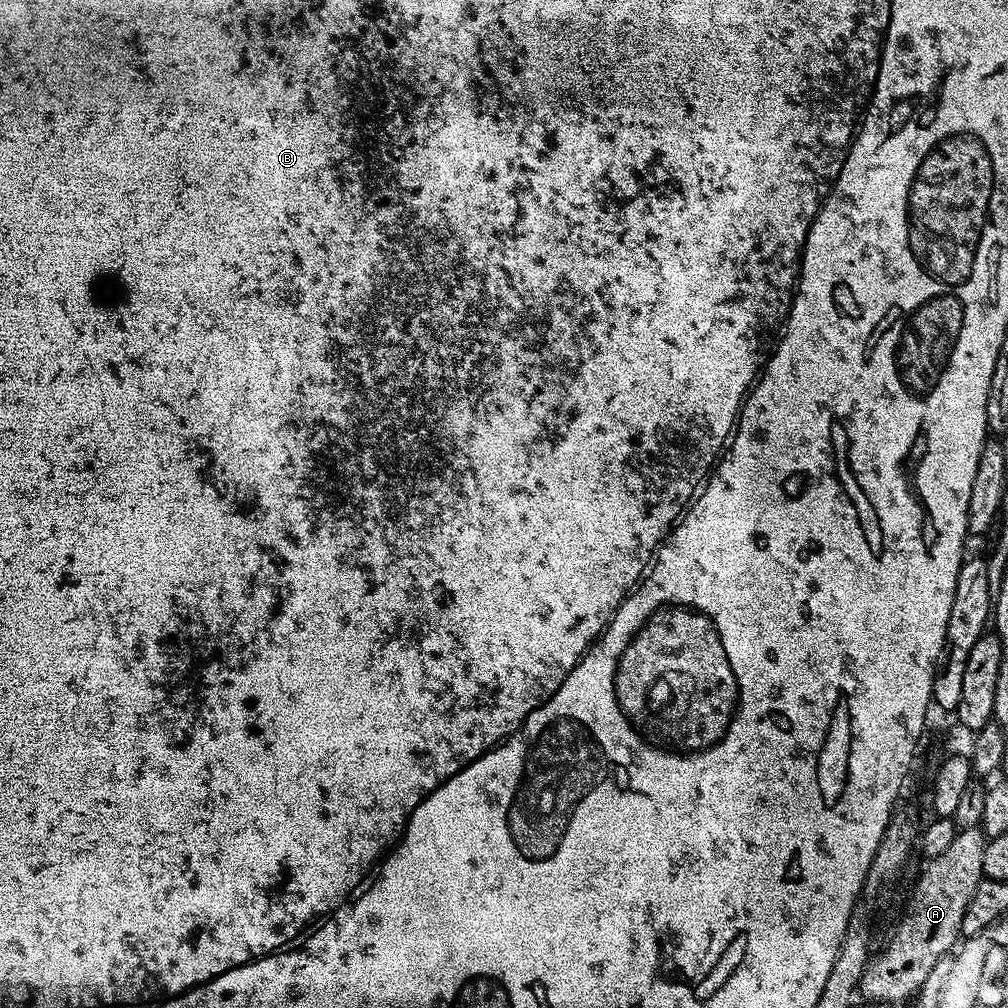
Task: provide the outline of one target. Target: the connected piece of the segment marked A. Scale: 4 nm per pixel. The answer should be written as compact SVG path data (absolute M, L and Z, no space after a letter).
M979 827L961 828L954 842L938 858L925 863L924 873L916 880L916 889L908 900L904 917L896 924L892 937L884 949L869 959L868 969L860 979L861 997L876 1004L900 1004L911 1001L926 982L934 962L949 955L961 939L962 914L978 890L978 882L985 879L982 854L986 837Z

